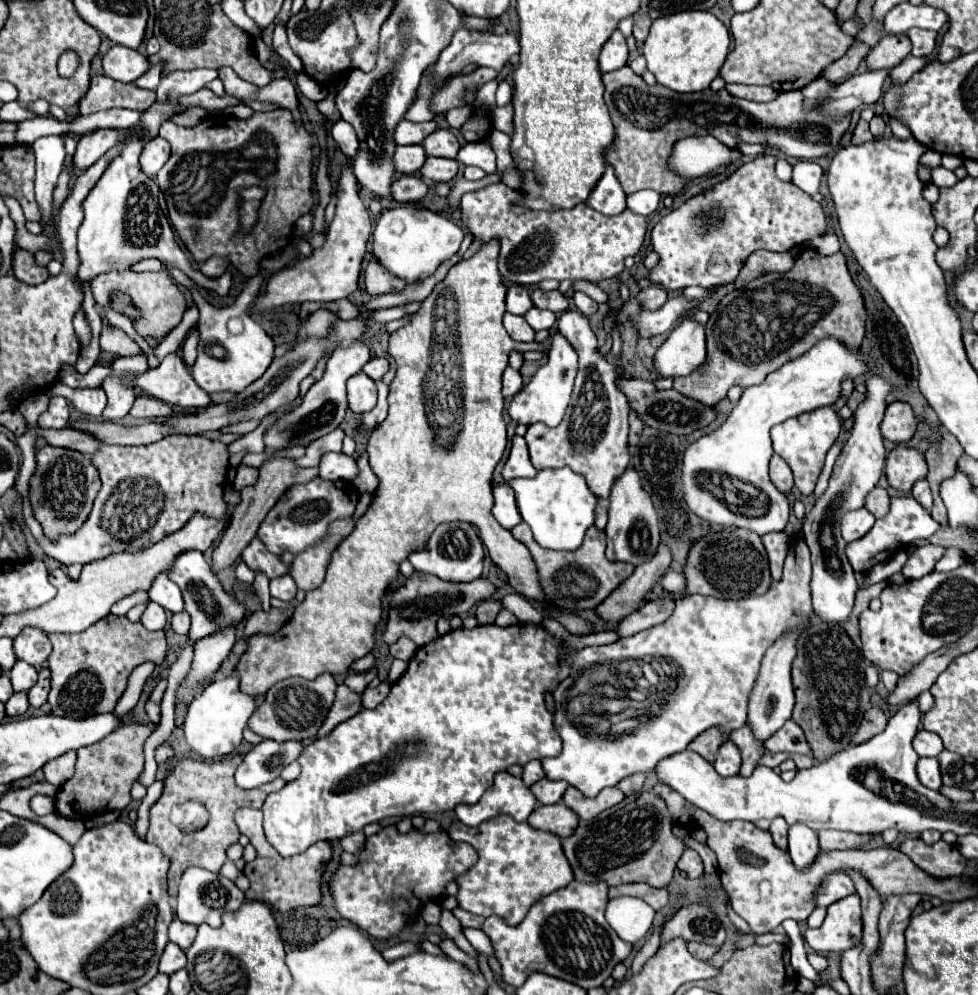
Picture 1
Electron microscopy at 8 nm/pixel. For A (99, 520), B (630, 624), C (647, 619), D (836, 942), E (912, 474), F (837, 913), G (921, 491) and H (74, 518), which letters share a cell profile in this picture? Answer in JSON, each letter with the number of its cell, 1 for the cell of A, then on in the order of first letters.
{"A":1,"B":2,"C":2,"D":3,"E":4,"F":3,"G":5,"H":6}

